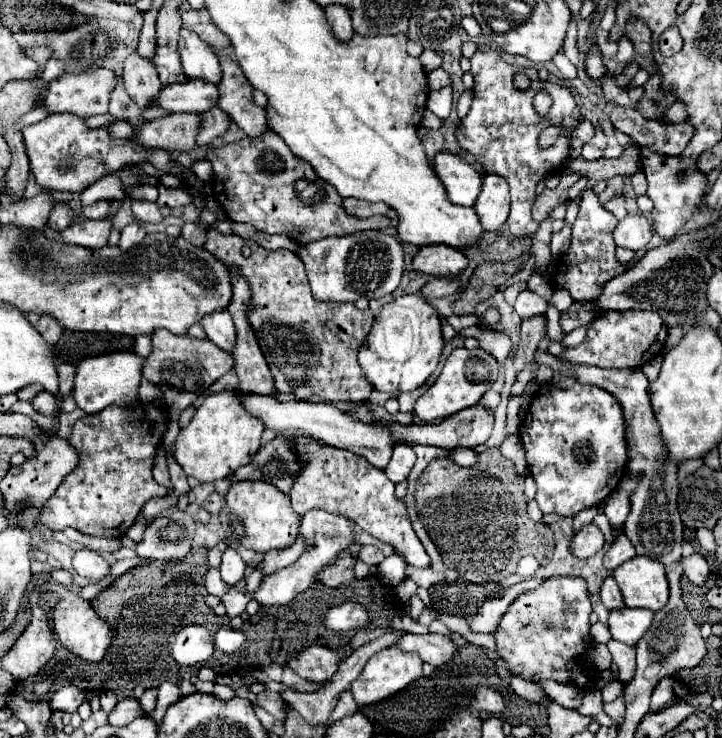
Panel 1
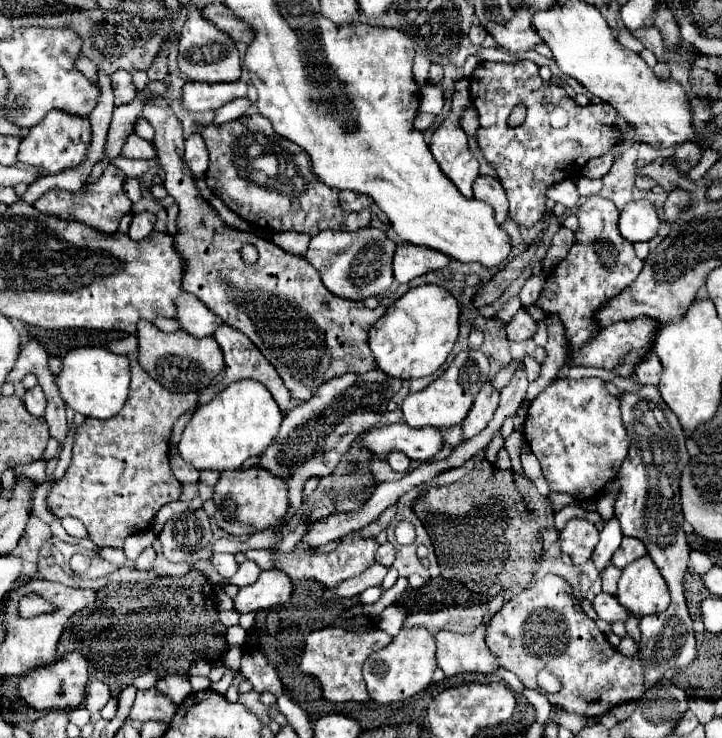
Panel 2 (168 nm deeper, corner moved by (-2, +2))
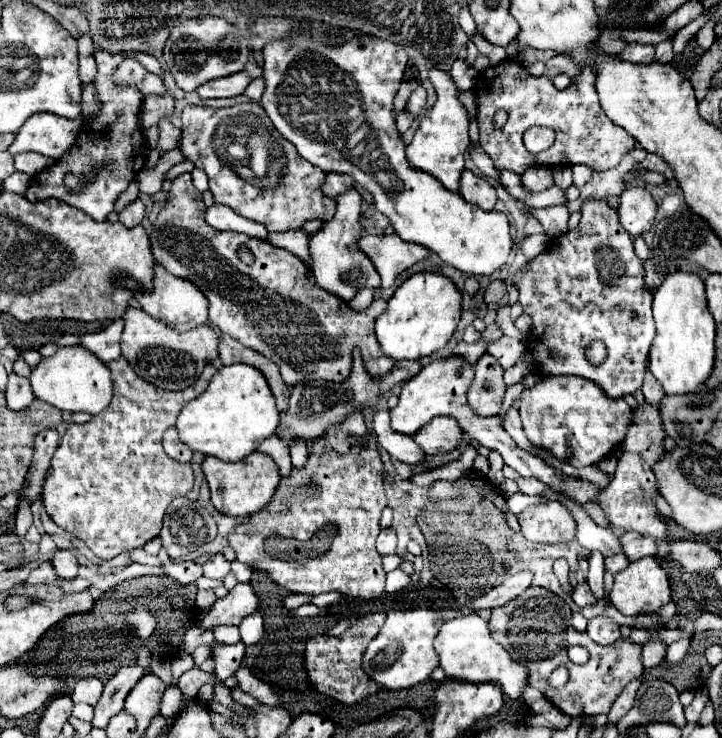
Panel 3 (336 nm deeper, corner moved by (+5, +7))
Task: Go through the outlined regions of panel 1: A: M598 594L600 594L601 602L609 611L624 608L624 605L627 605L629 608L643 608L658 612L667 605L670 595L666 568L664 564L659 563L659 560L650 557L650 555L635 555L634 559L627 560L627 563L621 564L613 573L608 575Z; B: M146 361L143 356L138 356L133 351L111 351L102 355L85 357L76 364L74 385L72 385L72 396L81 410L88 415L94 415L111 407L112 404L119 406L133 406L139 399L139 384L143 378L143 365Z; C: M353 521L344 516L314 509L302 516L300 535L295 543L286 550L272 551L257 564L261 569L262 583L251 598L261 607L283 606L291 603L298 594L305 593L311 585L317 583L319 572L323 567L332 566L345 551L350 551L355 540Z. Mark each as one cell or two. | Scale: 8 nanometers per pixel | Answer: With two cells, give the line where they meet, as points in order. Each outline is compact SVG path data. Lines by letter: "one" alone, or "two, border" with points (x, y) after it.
A: two, border (611, 573), (618, 589), (624, 604)
B: one
C: two, border (300, 534), (303, 540), (303, 549), (300, 556), (289, 565), (276, 570), (262, 579)

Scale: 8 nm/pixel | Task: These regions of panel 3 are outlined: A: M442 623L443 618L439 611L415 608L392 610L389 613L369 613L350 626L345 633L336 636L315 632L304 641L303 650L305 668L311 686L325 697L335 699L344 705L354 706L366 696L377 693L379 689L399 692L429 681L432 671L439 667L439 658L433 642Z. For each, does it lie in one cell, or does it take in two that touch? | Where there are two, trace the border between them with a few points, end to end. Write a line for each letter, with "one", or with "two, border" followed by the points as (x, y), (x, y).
A: two, border (387, 613), (383, 625), (362, 653), (360, 664), (365, 674), (380, 688)

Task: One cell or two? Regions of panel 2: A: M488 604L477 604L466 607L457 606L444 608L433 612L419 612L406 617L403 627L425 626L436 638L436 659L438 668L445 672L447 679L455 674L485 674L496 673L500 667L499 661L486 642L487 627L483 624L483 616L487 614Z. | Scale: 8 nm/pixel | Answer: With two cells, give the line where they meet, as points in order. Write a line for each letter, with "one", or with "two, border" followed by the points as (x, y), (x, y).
A: two, border (482, 623), (467, 633), (441, 630), (434, 634)

